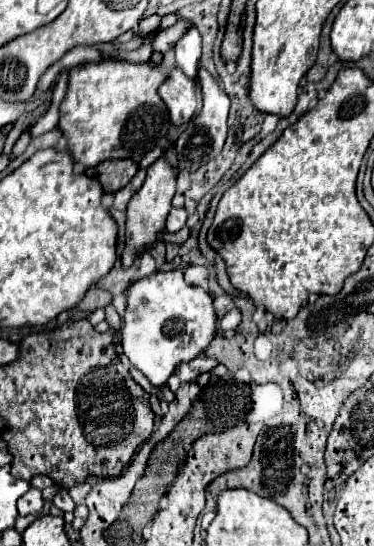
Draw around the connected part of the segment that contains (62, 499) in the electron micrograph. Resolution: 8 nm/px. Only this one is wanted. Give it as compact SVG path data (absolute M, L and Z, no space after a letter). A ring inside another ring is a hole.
M60 489L60 491L56 493L54 505L56 505L58 509L62 509L64 513L74 513L74 507L76 507L76 503L72 501L72 497L70 497L68 491L64 491L64 489Z

